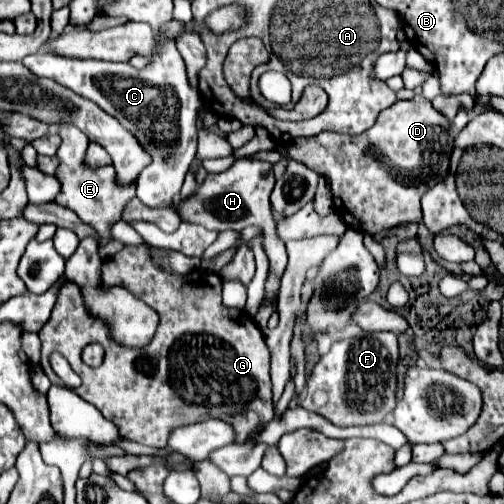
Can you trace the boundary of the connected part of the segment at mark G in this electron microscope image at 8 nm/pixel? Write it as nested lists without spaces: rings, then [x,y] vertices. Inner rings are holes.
[[[125,245],[117,255],[113,255],[103,263],[105,285],[119,285],[129,289],[131,293],[135,293],[135,297],[139,297],[159,313],[161,321],[153,341],[143,349],[117,345],[109,337],[109,333],[105,333],[105,325],[101,321],[93,321],[93,317],[89,315],[77,285],[67,281],[59,289],[57,303],[51,311],[49,321],[39,331],[39,339],[43,343],[41,367],[51,379],[51,383],[59,385],[61,379],[55,375],[51,365],[47,365],[47,357],[53,351],[59,351],[83,381],[81,387],[75,389],[75,393],[83,397],[87,403],[95,405],[105,419],[119,425],[123,437],[127,437],[129,441],[137,441],[137,443],[161,449],[167,445],[167,439],[173,429],[191,425],[197,421],[205,421],[211,417],[213,409],[247,409],[247,437],[249,437],[251,433],[259,431],[259,427],[263,427],[273,419],[269,349],[265,345],[265,339],[257,329],[255,321],[245,311],[223,305],[221,301],[223,281],[217,273],[211,273],[207,269],[193,269],[187,275],[173,275],[155,265],[153,261],[155,249],[157,247],[151,247],[151,245],[137,245],[137,247]],[[89,343],[99,343],[105,349],[105,359],[97,369],[85,365],[81,359],[81,351]]]

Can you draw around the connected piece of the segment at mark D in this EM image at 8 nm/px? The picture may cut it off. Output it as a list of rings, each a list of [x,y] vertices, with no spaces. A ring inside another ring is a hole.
[[[415,95],[411,101],[395,101],[391,107],[383,109],[375,125],[361,135],[343,135],[335,131],[323,131],[315,137],[303,141],[293,141],[287,145],[287,157],[307,165],[309,169],[325,175],[333,189],[333,209],[351,227],[369,235],[377,235],[383,229],[397,227],[401,223],[421,223],[421,197],[427,189],[445,181],[449,175],[449,159],[453,151],[451,121],[433,109],[431,101],[423,95]]]

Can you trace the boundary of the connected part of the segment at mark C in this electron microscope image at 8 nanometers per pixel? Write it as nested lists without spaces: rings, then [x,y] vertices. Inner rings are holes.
[[[167,45],[167,49],[163,49],[163,53],[159,53],[159,55],[155,55],[151,65],[141,69],[141,71],[137,71],[129,63],[105,63],[105,61],[95,61],[95,59],[83,61],[83,59],[51,55],[45,51],[27,55],[21,63],[27,65],[27,69],[31,73],[35,73],[37,77],[53,79],[59,85],[69,87],[77,95],[97,103],[105,113],[113,115],[125,129],[129,129],[137,137],[137,141],[143,145],[143,149],[147,149],[147,153],[153,157],[153,163],[147,165],[137,177],[137,197],[141,199],[143,205],[147,205],[147,207],[167,205],[169,207],[173,203],[173,197],[179,195],[179,191],[181,191],[181,199],[186,199],[192,195],[197,186],[196,167],[192,168],[191,163],[195,159],[195,149],[197,149],[195,119],[197,119],[197,109],[201,109],[201,97],[199,97],[199,91],[193,89],[187,81],[185,63],[183,63],[175,45]]]

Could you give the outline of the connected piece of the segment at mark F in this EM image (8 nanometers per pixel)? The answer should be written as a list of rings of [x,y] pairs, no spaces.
[[[391,331],[341,339],[333,343],[331,351],[313,367],[301,407],[325,417],[337,427],[381,423],[397,403],[397,361],[399,345]]]

